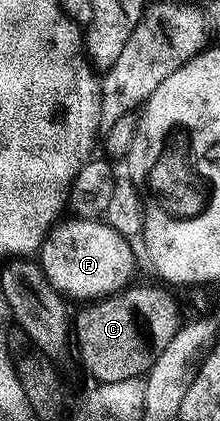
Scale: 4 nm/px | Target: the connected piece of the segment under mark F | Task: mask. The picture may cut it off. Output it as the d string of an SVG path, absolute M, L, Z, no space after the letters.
M67 218L56 223L47 233L37 253L37 263L49 283L65 298L94 302L114 296L132 283L135 252L131 244L128 237L122 236L105 222Z

